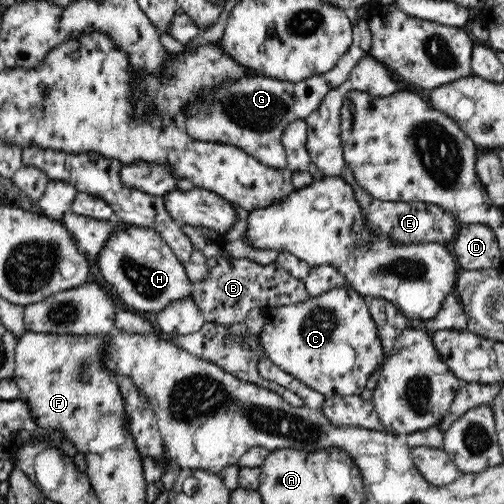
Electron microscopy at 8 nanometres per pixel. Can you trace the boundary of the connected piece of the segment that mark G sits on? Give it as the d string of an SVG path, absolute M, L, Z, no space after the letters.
M352 44L350 47L351 48L348 50L348 52L346 52L346 55L343 58L340 58L340 61L338 61L338 64L332 70L325 72L320 76L314 75L313 77L307 78L306 80L300 82L282 82L260 75L247 75L242 76L242 78L236 78L236 80L232 80L232 82L224 82L224 84L221 84L220 82L218 86L214 86L213 88L202 88L202 90L198 90L198 96L196 96L196 100L188 102L188 106L184 106L184 108L182 108L181 116L183 116L183 118L180 120L180 122L192 138L199 138L199 140L202 141L220 142L227 145L237 146L266 166L275 169L286 169L287 154L285 151L285 146L282 142L282 133L284 132L284 129L291 122L294 122L295 120L305 120L307 116L310 116L310 114L312 114L312 112L314 112L321 105L321 102L326 96L326 93L330 92L332 89L335 89L337 86L340 86L348 78L348 75L352 72L352 69L356 66L356 64L358 64L358 62L360 62L360 60L362 60L362 58L367 55L364 50L359 48L359 45Z

